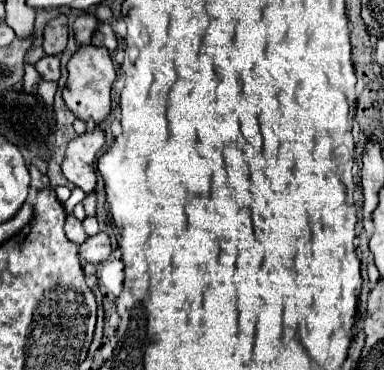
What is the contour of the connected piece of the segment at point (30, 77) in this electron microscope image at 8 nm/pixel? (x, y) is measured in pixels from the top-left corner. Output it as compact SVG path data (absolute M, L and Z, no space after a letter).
M25 62L23 70L25 70L25 74L23 74L23 90L25 90L27 94L35 94L41 76L37 74L37 68L35 68L33 64L27 64L27 62Z

